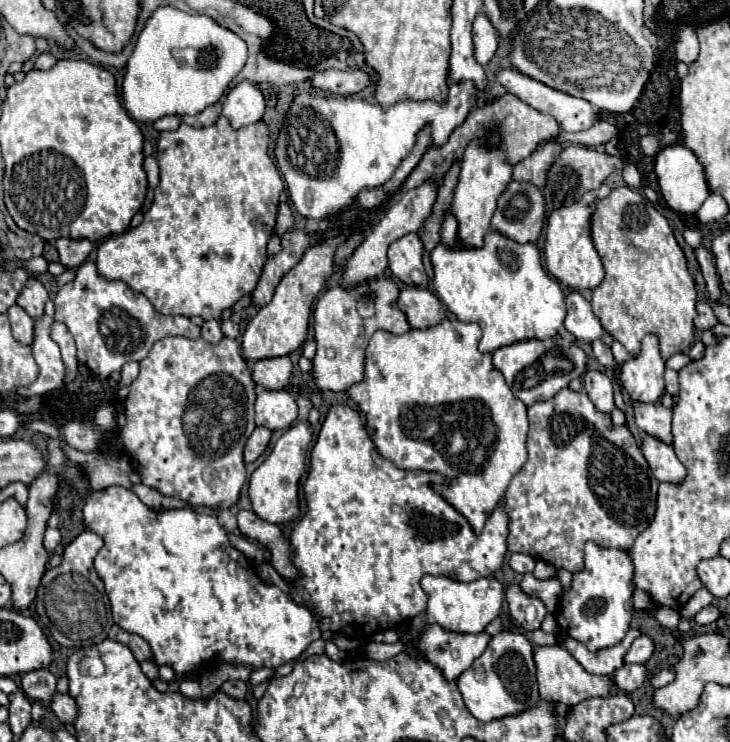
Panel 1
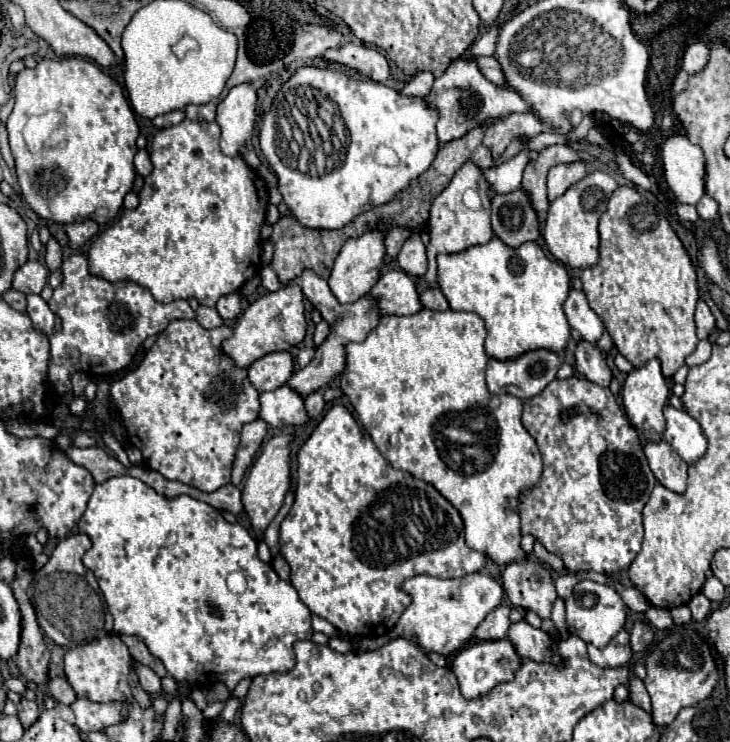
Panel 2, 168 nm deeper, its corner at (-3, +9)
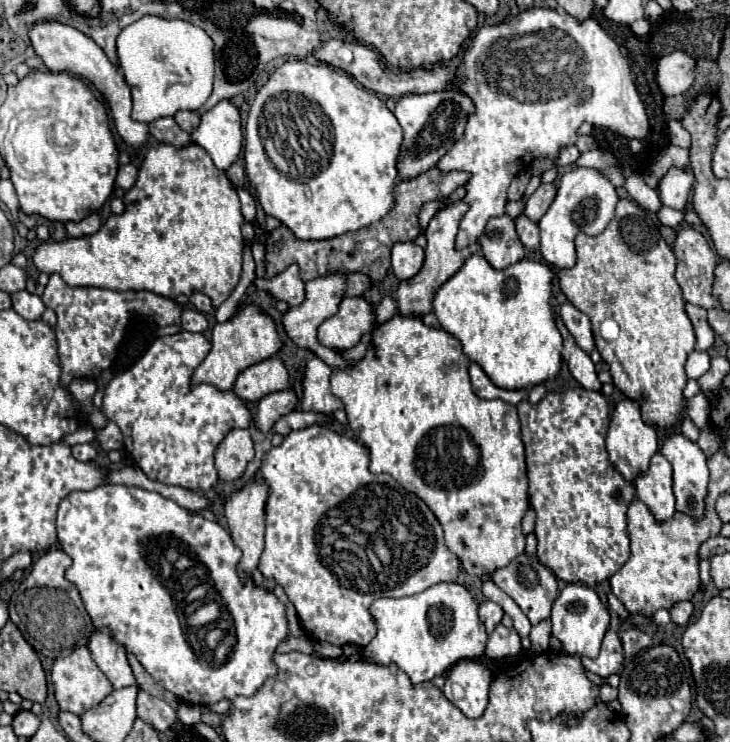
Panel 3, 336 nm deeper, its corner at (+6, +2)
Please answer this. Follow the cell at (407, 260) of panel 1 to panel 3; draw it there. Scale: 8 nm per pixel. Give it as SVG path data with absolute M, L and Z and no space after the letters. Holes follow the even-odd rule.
M397 243L393 245L393 273L399 279L411 279L419 273L423 265L423 249L415 243Z

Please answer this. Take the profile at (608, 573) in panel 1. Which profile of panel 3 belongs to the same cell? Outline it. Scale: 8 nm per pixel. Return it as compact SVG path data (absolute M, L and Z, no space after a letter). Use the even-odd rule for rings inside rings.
M569 583L565 585L551 609L551 623L553 623L553 635L563 643L563 649L567 653L577 653L577 655L585 655L585 657L597 657L599 649L601 649L601 641L605 637L605 631L609 629L609 609L603 605L603 601L599 599L599 595L581 583Z

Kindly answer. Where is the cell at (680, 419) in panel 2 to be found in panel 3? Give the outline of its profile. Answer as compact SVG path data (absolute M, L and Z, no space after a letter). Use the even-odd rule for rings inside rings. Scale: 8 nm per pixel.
M669 429L663 439L661 453L667 457L667 461L673 467L673 491L675 491L675 499L677 499L677 511L699 517L705 507L703 501L705 501L705 489L707 489L707 481L709 481L707 457L705 457L703 449L695 441L687 439L683 433L679 433L677 429Z

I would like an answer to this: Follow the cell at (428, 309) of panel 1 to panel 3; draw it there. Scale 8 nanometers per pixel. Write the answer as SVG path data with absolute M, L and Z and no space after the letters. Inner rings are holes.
M345 297L339 305L339 313L319 325L317 339L329 349L343 351L355 347L375 325L377 313L367 297Z

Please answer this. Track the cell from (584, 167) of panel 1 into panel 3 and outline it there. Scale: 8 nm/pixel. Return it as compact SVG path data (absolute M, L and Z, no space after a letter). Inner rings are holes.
M541 183L539 189L527 199L525 215L531 221L539 221L545 215L545 211L549 209L549 205L553 203L555 195L557 195L557 187L553 183Z

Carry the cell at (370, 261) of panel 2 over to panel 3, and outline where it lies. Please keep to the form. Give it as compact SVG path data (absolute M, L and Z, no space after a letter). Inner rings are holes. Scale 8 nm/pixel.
M335 271L335 273L327 273L323 277L317 277L317 279L311 279L307 285L305 285L305 301L299 305L299 307L293 307L289 309L285 315L283 315L283 327L287 331L287 335L301 347L307 347L311 349L319 359L323 359L327 365L331 367L341 367L341 369L347 369L351 367L353 363L347 363L343 361L343 357L339 353L335 353L333 349L329 347L323 347L317 339L315 339L315 333L317 333L317 327L327 319L327 317L333 317L345 297L345 291L347 291L347 275L341 273L341 271Z

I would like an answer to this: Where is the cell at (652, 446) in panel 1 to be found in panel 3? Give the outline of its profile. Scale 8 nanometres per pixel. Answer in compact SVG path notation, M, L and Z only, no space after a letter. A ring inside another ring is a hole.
M657 453L649 467L635 477L637 499L641 499L657 521L667 521L675 513L675 497L673 497L673 467L671 463Z

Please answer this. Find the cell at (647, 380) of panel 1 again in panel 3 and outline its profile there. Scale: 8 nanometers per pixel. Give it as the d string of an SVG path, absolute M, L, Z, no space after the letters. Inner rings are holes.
M645 397L619 401L613 415L611 415L611 425L609 425L609 433L607 433L607 451L609 451L611 463L617 467L617 471L623 477L629 477L629 481L633 481L635 475L649 465L651 457L659 449L655 427L645 423L641 417L641 405L643 403L645 403Z

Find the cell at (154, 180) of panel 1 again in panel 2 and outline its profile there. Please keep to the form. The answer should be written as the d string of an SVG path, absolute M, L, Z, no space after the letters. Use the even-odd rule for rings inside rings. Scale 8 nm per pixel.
M138 150L136 158L134 158L134 170L140 176L148 176L152 172L152 162L150 162L150 156L146 150Z

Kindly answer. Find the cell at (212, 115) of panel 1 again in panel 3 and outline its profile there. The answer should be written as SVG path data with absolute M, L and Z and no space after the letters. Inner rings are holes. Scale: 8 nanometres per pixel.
M179 111L175 115L175 121L179 123L179 127L187 133L193 133L199 127L199 113L195 111Z

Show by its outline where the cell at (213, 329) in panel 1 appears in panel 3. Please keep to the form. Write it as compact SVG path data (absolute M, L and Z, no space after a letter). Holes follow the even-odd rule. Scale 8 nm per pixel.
M185 307L183 315L181 315L181 327L185 331L193 331L193 333L203 333L207 329L207 319L201 311Z

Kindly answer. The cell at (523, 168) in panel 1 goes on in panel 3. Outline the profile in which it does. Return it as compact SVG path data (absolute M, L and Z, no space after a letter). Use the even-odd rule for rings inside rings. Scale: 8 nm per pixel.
M521 213L515 223L517 223L517 235L521 243L529 249L537 249L539 247L539 225L531 221L525 213Z

